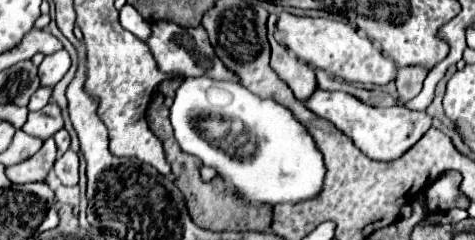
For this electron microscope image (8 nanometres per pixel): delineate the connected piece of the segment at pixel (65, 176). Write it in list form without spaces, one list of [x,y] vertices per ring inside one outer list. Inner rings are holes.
[[[67,150],[61,158],[57,158],[57,162],[53,166],[53,172],[63,186],[75,186],[79,182],[77,168],[79,168],[77,154],[73,150]]]

